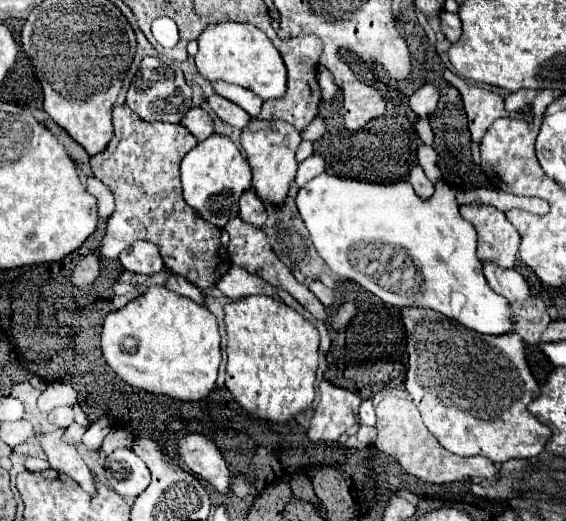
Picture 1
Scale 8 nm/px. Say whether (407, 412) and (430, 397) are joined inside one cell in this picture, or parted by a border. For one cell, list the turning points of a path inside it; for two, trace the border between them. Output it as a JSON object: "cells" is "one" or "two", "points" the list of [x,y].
{"cells":"two","points":[[403,387],[410,394],[417,409],[419,409],[427,429],[437,437],[439,443],[447,451],[464,458],[483,457]]}

